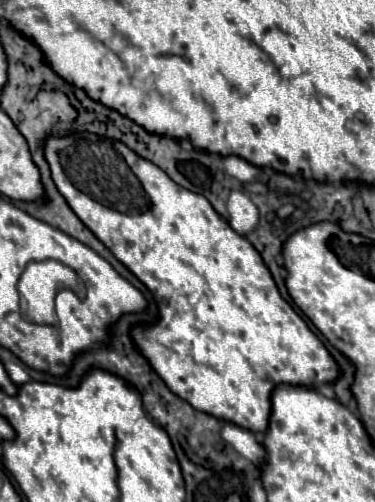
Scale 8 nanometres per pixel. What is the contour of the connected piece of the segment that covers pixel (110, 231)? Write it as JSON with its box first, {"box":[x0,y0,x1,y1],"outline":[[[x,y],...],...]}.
{"box":[45,134,341,432],"outline":[[[71,134],[65,138],[55,138],[49,136],[47,144],[45,144],[45,158],[47,162],[59,166],[61,170],[53,170],[53,180],[59,188],[59,192],[65,196],[65,200],[69,202],[69,206],[73,208],[73,212],[81,218],[81,222],[115,254],[115,258],[119,262],[123,262],[135,276],[139,276],[139,280],[149,288],[149,292],[155,296],[159,312],[161,312],[161,320],[157,322],[157,326],[153,328],[135,328],[133,330],[133,338],[141,350],[141,354],[151,362],[153,370],[163,378],[163,382],[171,388],[171,392],[175,392],[179,398],[187,400],[195,410],[205,412],[209,416],[215,416],[219,420],[237,424],[245,430],[251,432],[267,432],[269,426],[269,416],[271,416],[271,392],[281,386],[281,384],[291,384],[291,386],[303,386],[303,388],[313,388],[315,384],[333,384],[339,376],[341,376],[341,368],[335,362],[335,358],[327,352],[325,344],[311,332],[311,328],[307,326],[307,322],[293,310],[293,306],[281,296],[269,268],[265,266],[261,254],[251,246],[251,242],[247,238],[243,238],[241,234],[235,234],[235,230],[231,230],[231,226],[213,210],[213,206],[209,204],[209,200],[203,194],[195,194],[191,190],[181,188],[179,184],[175,184],[171,178],[167,178],[167,174],[163,170],[159,170],[153,162],[147,162],[143,158],[139,158],[133,150],[129,150],[127,146],[123,146],[121,142],[109,142],[107,138],[101,138],[97,134]]]}

